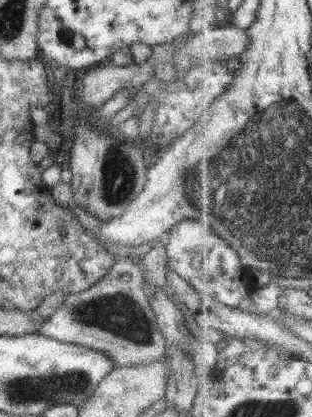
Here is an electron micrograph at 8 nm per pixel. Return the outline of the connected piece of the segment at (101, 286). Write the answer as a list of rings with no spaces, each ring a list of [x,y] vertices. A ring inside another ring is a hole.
[[[130,254],[117,260],[109,272],[87,290],[65,296],[63,304],[44,320],[37,333],[103,352],[116,367],[144,366],[160,360],[168,350],[145,294],[139,260]]]

